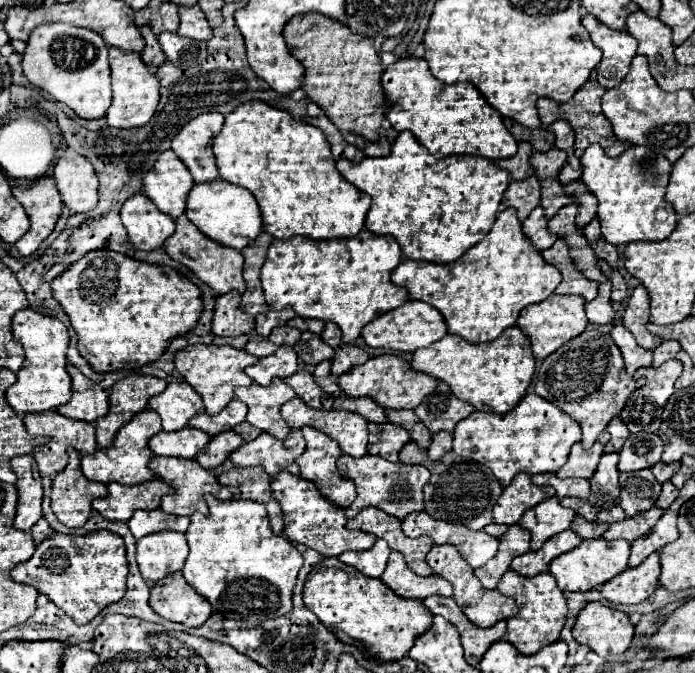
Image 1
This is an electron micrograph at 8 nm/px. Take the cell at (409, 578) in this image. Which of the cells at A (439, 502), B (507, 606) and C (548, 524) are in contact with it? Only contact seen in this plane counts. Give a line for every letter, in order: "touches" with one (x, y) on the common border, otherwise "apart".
A: apart
B: touches (447, 581)
C: apart

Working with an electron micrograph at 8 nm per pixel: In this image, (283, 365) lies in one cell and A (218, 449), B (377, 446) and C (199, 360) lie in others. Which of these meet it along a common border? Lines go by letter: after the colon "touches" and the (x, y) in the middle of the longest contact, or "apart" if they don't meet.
A: apart
B: apart
C: touches (247, 374)

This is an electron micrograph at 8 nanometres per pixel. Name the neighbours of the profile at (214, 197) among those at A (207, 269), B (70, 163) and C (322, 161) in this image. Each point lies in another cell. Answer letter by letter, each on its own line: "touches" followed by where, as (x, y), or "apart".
A: touches (207, 235)
B: apart
C: touches (251, 193)

